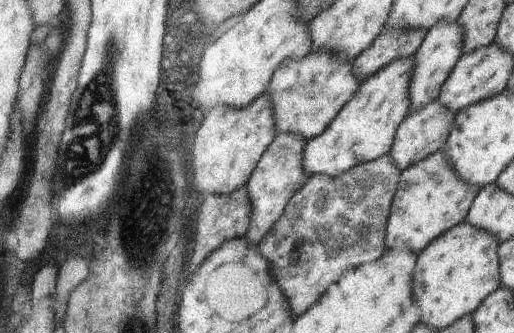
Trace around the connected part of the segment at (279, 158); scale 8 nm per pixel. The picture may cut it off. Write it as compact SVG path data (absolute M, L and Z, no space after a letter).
M279 132L272 143L269 144L260 163L256 165L251 179L245 185L253 205L253 221L245 237L252 244L258 245L264 239L267 233L274 227L276 221L283 215L291 197L296 192L299 192L311 179L311 174L305 169L303 164L306 145L306 139L299 134Z

